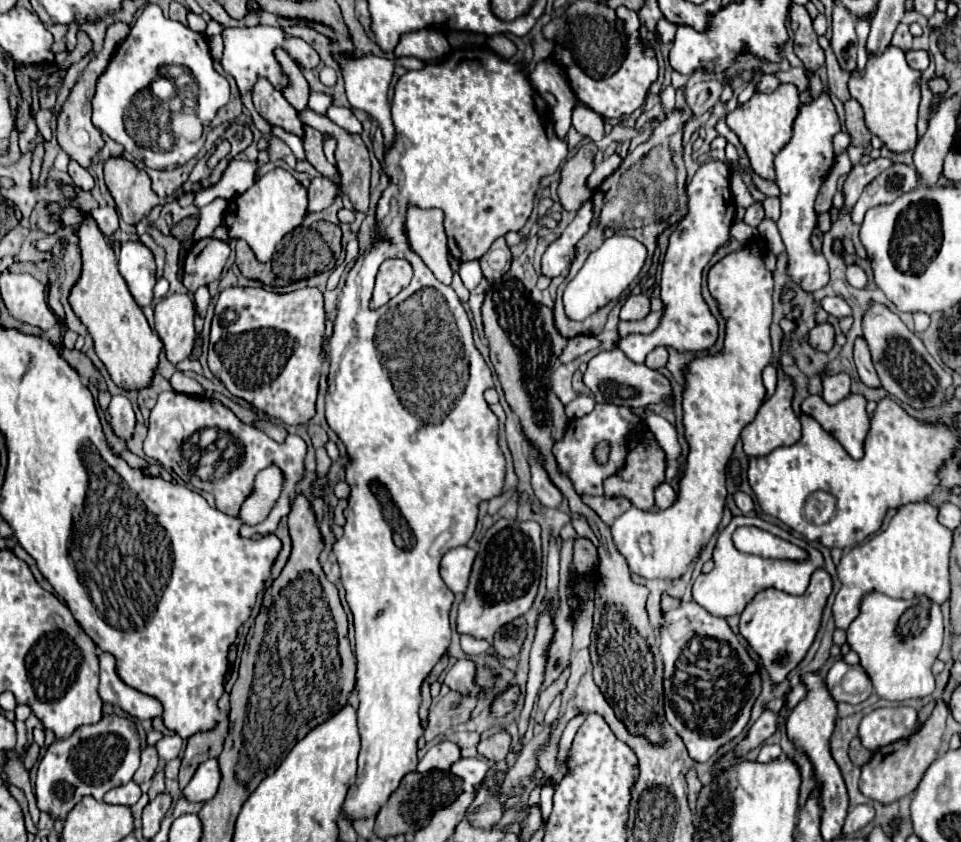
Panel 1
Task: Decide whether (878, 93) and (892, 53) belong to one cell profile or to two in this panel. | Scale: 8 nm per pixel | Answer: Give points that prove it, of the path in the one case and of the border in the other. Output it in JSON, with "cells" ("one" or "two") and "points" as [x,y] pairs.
{"cells":"one","points":[[889,87]]}

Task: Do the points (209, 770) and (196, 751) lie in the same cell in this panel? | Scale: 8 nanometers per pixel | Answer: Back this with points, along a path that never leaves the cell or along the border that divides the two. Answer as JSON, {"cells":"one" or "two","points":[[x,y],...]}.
{"cells":"two","points":[[182,791],[195,775],[197,768],[205,760],[218,757]]}

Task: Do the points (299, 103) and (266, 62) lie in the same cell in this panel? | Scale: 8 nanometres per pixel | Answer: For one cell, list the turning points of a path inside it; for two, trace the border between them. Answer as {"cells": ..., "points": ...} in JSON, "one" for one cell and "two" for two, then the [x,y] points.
{"cells":"two","points":[[282,92],[289,85],[289,76],[283,72],[283,68],[281,68],[281,64],[279,64],[275,56],[275,50],[282,48],[302,69]]}

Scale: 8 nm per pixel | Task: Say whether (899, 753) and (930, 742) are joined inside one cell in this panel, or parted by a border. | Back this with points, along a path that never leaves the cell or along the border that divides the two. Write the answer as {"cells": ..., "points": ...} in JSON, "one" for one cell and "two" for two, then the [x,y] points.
{"cells":"one","points":[[915,744]]}

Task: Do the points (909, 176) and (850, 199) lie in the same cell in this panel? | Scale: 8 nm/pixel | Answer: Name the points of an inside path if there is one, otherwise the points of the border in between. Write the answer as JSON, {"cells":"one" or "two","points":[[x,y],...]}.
{"cells":"two","points":[[851,213],[852,209],[855,207],[855,204],[857,203],[857,200],[861,197],[863,190],[883,170],[890,168],[894,164]]}

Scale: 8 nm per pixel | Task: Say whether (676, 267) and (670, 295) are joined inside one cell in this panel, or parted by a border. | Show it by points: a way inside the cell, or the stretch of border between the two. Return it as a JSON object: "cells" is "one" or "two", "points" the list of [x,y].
{"cells":"one","points":[[680,286]]}

